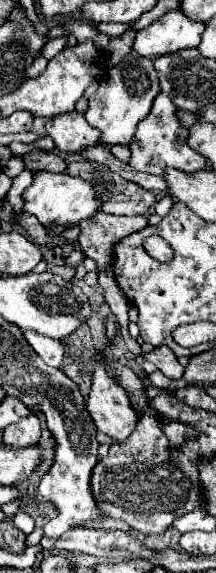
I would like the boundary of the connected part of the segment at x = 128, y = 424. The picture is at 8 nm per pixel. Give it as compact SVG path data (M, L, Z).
M97 365L85 407L95 427L111 437L113 443L125 441L137 425L137 415L129 405L125 391L107 375L103 365Z

